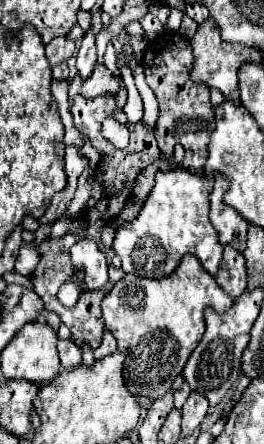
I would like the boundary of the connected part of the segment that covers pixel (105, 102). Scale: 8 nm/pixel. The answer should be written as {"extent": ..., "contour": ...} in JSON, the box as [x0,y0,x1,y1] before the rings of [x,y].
{"extent":[70,94,128,141],"contour":[[[110,94],[98,95],[98,97],[84,97],[84,95],[76,95],[70,107],[72,119],[74,119],[74,127],[82,133],[84,141],[102,137],[102,121],[106,117],[114,117],[120,123],[128,125],[126,115],[122,113],[122,109],[116,107],[115,96]]]}

